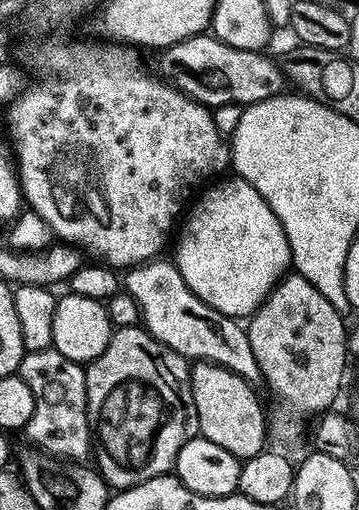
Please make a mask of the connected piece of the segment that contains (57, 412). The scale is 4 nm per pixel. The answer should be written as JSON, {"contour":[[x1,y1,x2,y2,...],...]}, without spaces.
{"contour":[[57,348,47,350,35,350,26,352,21,360,19,375,27,386,31,386,31,394,35,398,35,410,31,418,26,422,23,435,30,440,34,449,48,455,56,456,70,462,85,462,91,456,91,437,89,435,89,419,87,418,87,382,85,381,85,369,71,358,59,354]]}

